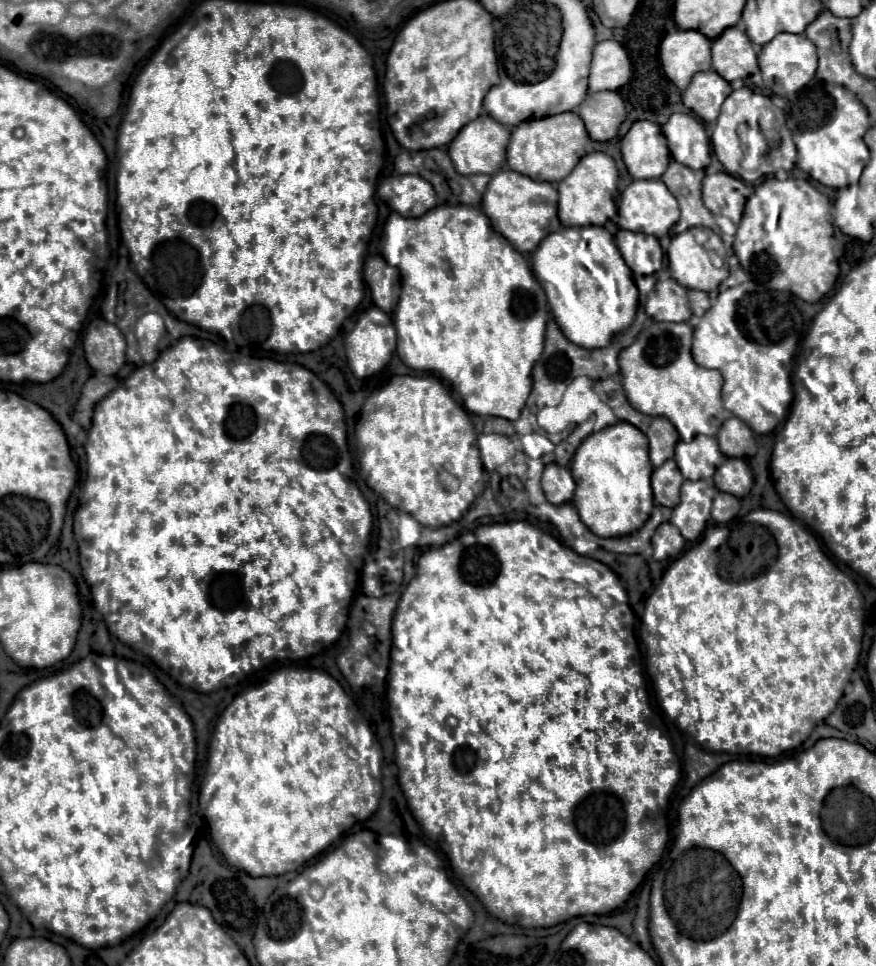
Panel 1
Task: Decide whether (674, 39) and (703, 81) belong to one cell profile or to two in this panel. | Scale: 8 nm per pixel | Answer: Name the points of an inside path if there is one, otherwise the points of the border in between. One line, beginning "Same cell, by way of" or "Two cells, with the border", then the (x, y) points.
Two cells, with the border (680, 92), (683, 92), (684, 90), (686, 90), (686, 88), (688, 88), (688, 86), (691, 84), (692, 78), (698, 72), (713, 69)

